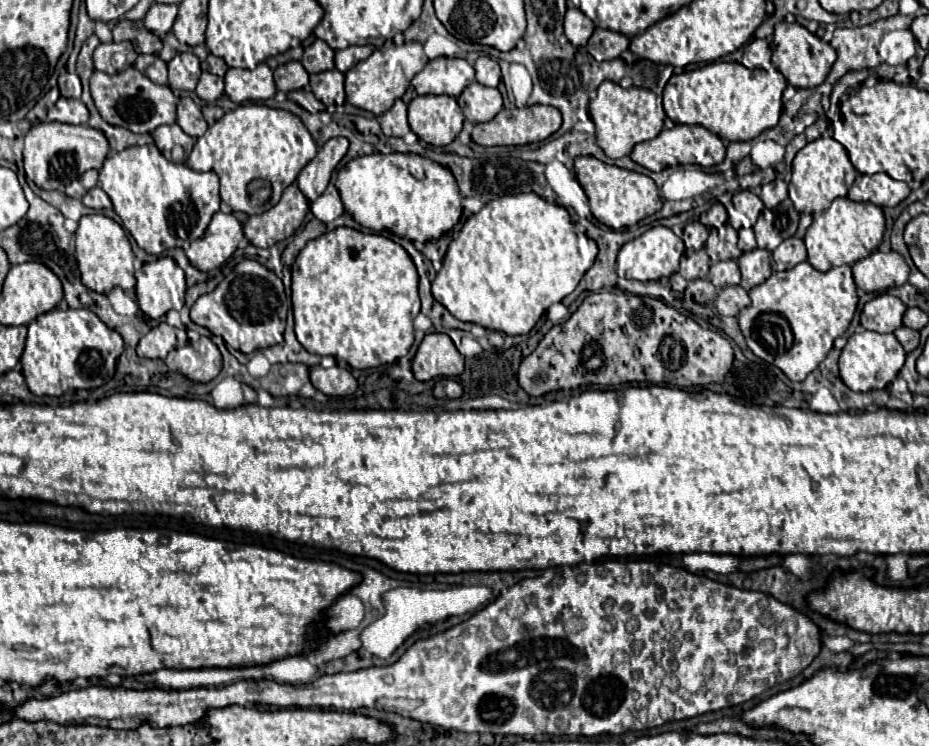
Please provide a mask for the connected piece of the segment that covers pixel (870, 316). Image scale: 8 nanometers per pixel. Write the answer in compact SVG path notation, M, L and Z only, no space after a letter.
M880 294L866 302L860 314L860 322L866 330L874 332L896 332L902 326L906 304L890 294Z

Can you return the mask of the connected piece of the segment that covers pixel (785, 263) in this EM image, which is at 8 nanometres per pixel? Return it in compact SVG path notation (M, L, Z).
M788 238L772 252L772 256L776 262L776 270L790 270L806 260L806 248L800 238Z

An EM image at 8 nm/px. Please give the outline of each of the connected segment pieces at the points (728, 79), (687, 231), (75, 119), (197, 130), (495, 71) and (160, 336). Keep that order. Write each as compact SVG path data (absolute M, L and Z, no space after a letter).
M710 62L698 70L673 74L663 91L663 108L674 124L698 124L720 136L722 140L748 142L760 136L764 130L774 128L782 114L782 92L788 86L778 70L748 70L738 62Z
M699 221L688 222L683 229L682 240L686 250L700 250L709 236L709 229Z
M60 98L54 104L54 108L50 108L48 120L66 122L66 124L86 124L88 122L88 108L82 100Z
M188 96L180 98L176 124L178 124L188 136L192 136L192 138L200 138L200 136L206 132L206 128L208 128L206 120L202 118L200 108L198 108L198 106L192 102L192 98L188 98Z
M480 56L474 64L474 70L476 70L476 82L484 86L498 86L500 66L494 60L490 60L488 56Z
M162 322L156 328L152 328L146 336L140 338L138 356L164 360L168 352L185 346L187 342L188 336L184 328L168 326L166 322Z

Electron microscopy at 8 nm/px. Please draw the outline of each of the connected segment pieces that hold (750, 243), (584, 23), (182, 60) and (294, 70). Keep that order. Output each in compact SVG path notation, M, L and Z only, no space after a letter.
M741 229L738 232L738 246L742 252L750 252L756 248L756 238L753 229Z
M570 8L566 12L566 16L564 16L564 34L574 46L578 46L578 48L586 46L592 32L594 32L592 20L588 20L588 16L584 16L578 8Z
M182 52L176 54L168 62L168 84L174 90L194 90L198 84L202 70L200 70L200 60L192 52Z
M286 62L274 70L274 82L282 92L302 90L308 86L308 72L300 62Z

